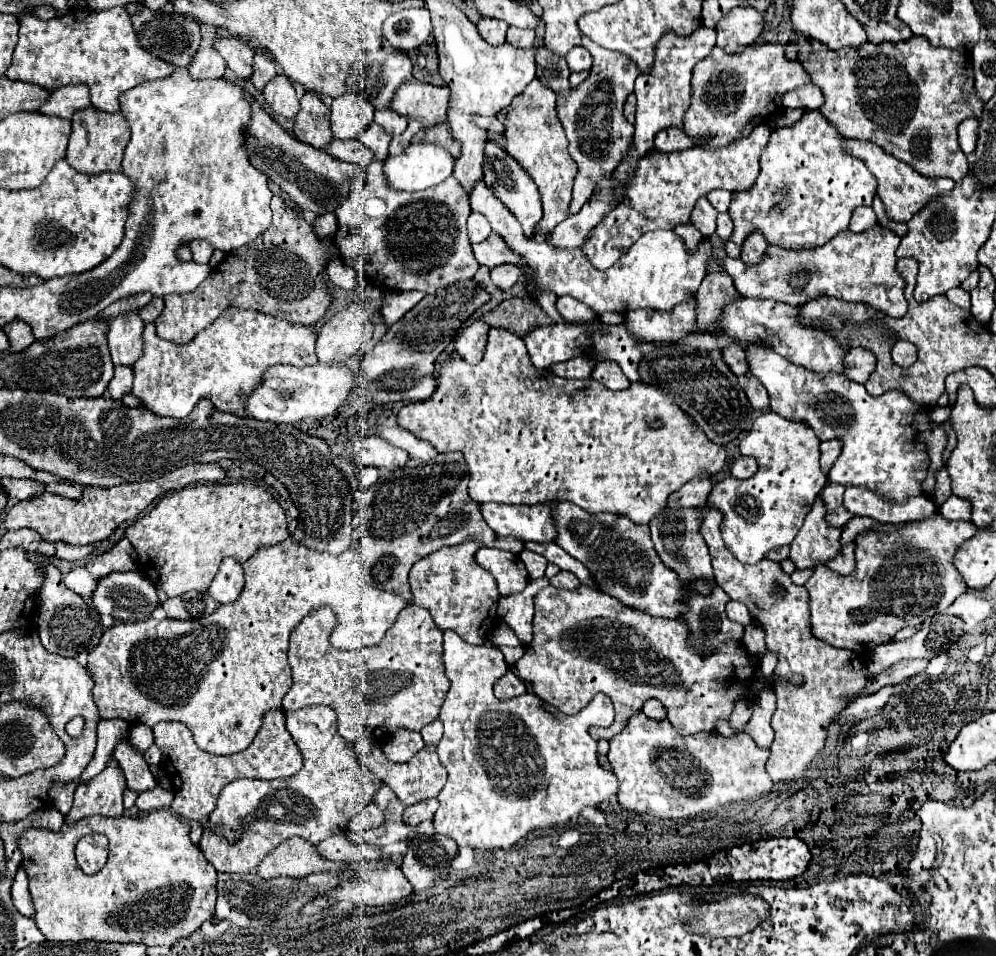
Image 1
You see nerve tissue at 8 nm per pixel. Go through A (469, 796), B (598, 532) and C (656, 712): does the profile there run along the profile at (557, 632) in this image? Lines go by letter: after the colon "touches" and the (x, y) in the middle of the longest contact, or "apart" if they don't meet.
A: touches (584, 708)
B: touches (637, 609)
C: touches (658, 701)

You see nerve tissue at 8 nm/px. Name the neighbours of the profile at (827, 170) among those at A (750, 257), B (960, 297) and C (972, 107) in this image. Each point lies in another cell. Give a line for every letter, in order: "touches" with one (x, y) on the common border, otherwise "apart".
A: touches (749, 235)
B: apart
C: touches (829, 123)

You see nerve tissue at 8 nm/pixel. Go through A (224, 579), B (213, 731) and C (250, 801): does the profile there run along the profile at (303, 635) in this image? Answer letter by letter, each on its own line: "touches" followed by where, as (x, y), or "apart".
A: apart
B: touches (288, 648)
C: touches (335, 716)

